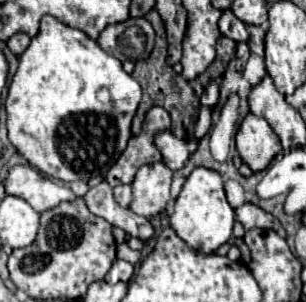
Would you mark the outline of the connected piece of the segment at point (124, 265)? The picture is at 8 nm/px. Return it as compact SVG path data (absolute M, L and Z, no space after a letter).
M116 259L114 265L112 265L112 269L110 269L108 275L106 275L106 281L108 281L108 283L118 283L118 281L128 283L128 281L132 279L132 275L134 275L134 267L132 267L128 261Z

